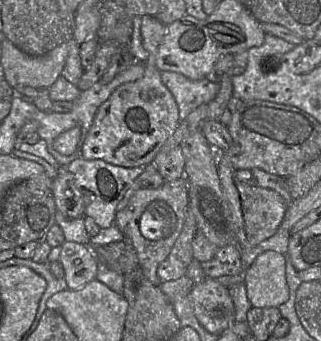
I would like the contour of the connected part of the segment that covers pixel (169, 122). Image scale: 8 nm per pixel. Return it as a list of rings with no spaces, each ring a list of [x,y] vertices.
[[[142,16],[141,33],[144,47],[150,51],[142,78],[118,87],[103,103],[81,146],[81,157],[86,160],[103,160],[124,168],[147,166],[164,143],[173,135],[181,120],[178,105],[163,84],[157,69],[156,56],[167,33],[167,25],[151,16]]]

